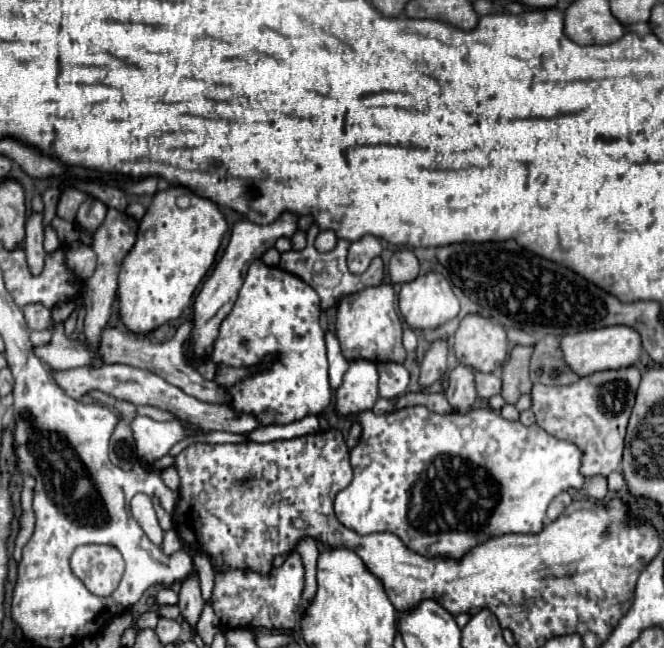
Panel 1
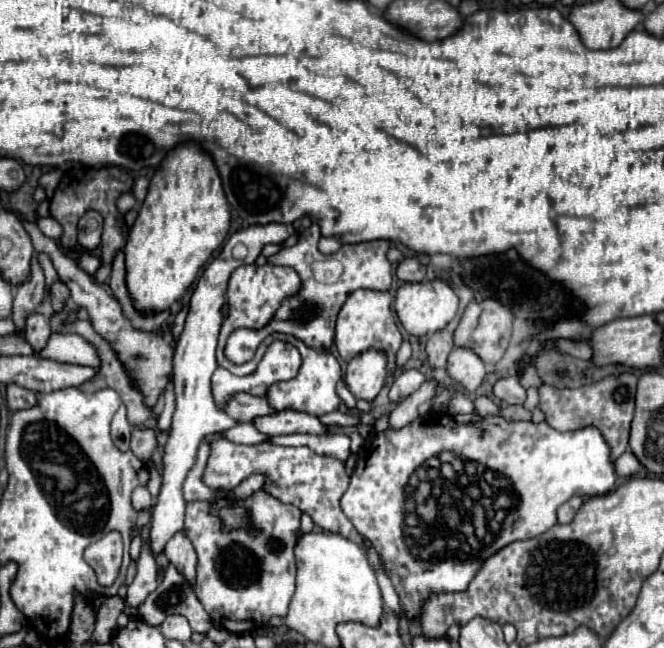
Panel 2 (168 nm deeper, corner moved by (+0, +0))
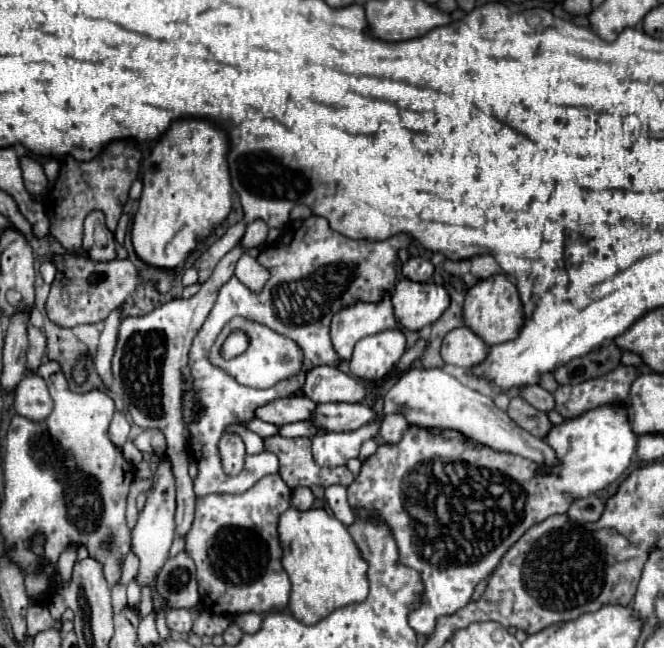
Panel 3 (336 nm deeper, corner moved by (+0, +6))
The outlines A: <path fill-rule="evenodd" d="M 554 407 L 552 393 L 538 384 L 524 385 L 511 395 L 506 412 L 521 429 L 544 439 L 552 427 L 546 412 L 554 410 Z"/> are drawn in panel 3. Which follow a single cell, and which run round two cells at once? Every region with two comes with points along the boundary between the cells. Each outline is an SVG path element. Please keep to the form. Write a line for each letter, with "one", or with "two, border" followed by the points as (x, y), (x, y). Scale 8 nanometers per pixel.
A: two, border (515, 394), (520, 395), (531, 405), (545, 413)

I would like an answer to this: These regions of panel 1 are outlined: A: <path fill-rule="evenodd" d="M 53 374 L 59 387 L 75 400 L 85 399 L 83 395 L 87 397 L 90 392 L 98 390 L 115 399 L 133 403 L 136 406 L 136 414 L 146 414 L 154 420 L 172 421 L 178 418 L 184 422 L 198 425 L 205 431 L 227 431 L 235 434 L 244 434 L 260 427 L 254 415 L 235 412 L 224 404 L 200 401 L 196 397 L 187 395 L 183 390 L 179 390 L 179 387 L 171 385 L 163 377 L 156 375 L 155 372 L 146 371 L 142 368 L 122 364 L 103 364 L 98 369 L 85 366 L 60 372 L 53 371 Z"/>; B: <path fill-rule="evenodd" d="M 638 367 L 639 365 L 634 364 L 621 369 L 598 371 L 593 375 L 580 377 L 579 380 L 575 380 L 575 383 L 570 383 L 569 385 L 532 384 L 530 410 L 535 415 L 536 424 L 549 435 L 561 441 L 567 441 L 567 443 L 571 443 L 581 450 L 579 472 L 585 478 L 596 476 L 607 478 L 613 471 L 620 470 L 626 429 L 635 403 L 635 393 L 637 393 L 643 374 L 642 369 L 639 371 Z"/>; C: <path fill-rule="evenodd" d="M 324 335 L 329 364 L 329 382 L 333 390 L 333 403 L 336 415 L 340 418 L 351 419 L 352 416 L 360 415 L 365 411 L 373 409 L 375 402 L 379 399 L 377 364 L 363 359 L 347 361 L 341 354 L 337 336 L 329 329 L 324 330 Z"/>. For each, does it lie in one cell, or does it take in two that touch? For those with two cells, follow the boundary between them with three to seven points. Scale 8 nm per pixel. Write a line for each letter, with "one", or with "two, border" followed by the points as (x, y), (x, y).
A: two, border (136, 406), (157, 406), (169, 410), (176, 417)
B: one
C: two, border (350, 362), (342, 375), (340, 383), (333, 391)

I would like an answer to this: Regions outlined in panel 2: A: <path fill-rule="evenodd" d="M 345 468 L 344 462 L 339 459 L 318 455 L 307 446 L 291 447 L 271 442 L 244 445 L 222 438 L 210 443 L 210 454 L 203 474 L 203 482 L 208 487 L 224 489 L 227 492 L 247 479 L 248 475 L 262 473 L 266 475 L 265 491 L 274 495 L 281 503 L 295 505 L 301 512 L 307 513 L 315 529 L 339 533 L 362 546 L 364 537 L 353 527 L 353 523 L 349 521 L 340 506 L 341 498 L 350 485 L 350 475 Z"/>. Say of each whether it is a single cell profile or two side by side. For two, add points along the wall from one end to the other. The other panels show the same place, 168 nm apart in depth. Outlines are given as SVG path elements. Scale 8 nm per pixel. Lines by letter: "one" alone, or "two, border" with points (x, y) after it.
A: one

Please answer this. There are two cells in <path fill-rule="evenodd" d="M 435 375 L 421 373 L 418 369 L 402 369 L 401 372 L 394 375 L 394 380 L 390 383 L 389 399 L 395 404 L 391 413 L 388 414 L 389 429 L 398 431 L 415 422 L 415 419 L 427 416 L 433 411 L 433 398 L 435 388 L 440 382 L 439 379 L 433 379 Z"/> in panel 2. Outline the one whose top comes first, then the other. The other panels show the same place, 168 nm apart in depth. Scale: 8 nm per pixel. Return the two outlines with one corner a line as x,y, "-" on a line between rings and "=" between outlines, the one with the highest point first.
402,369
401,372
394,375
394,380
390,383
389,399
393,404
400,403
408,395
417,391
423,383
426,383
428,376
418,369
=
429,375
426,383
417,391
395,404
393,411
388,414
389,429
398,431
433,411
435,388
440,382
439,379
433,379
434,377
435,375

